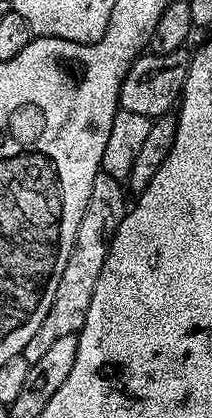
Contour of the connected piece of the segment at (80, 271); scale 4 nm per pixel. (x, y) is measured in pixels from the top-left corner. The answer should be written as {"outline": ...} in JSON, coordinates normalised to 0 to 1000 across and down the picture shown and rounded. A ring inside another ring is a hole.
{"outline":[[[486,411],[448,419],[448,438],[429,438],[429,469],[410,476],[392,524],[363,545],[344,598],[335,610],[316,610],[316,639],[297,639],[297,658],[278,658],[278,687],[259,687],[259,715],[241,715],[241,734],[222,754],[203,754],[203,773],[184,773],[184,792],[146,801],[118,833],[108,849],[142,868],[198,856],[217,837],[236,837],[236,828],[297,804],[377,797],[410,763],[410,734],[429,734],[429,706],[448,696],[467,648],[486,648],[486,629],[505,620],[514,569],[599,507],[585,459],[594,455],[575,435],[524,419]]]}

